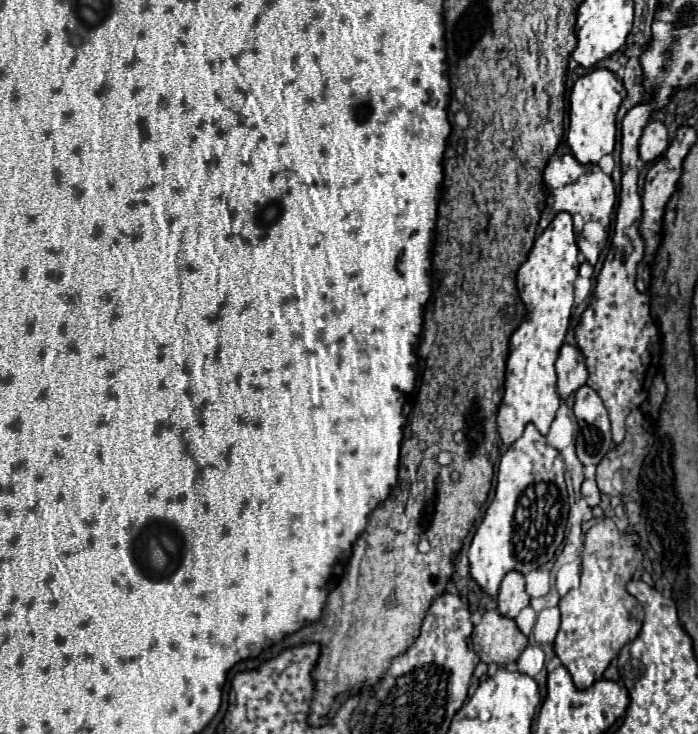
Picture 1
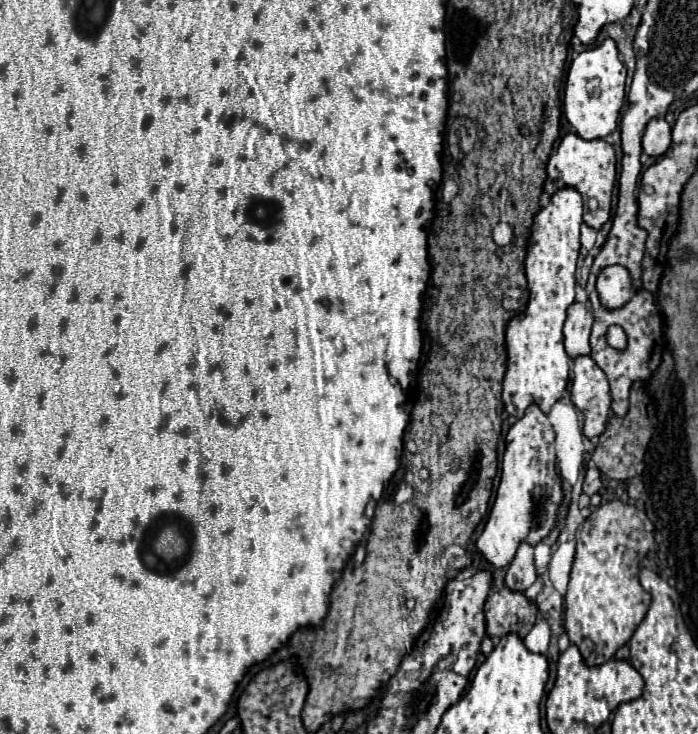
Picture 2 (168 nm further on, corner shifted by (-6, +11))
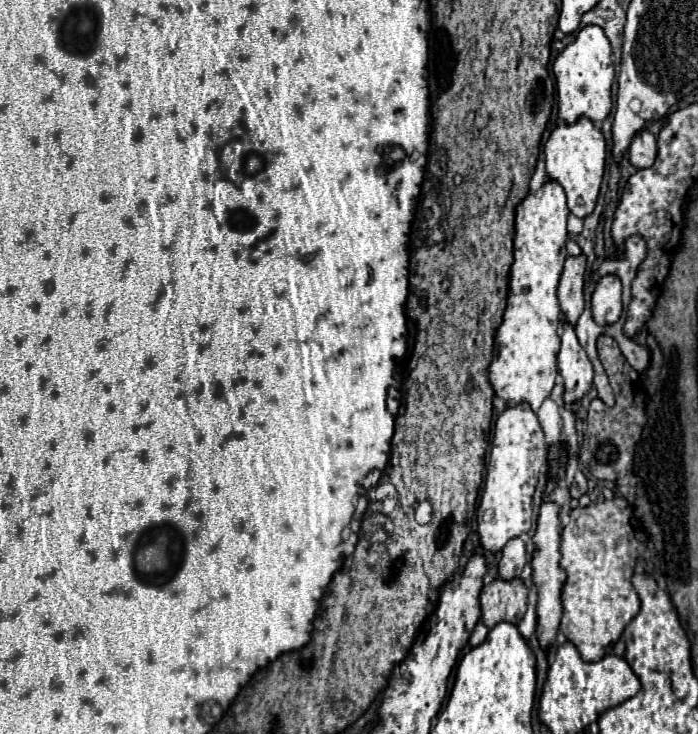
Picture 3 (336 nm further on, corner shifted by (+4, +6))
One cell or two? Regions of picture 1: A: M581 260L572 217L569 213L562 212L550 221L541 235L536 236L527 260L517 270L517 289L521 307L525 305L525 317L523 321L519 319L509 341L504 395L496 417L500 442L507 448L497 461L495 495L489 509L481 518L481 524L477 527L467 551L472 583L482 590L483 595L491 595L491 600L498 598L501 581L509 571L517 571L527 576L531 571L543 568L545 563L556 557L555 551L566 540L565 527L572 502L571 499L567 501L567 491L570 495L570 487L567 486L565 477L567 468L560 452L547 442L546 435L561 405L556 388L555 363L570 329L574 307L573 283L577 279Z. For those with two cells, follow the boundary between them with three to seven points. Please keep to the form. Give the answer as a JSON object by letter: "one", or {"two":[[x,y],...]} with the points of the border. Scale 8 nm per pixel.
{"A":{"two":[[545,436],[530,422],[507,448]]}}

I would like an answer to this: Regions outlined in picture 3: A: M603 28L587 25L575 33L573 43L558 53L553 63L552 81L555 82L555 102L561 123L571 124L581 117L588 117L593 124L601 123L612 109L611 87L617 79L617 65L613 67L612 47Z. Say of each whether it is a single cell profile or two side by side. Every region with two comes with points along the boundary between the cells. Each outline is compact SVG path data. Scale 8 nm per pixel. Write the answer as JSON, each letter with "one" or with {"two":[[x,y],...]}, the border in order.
{"A":"one"}

